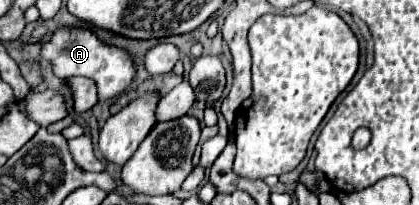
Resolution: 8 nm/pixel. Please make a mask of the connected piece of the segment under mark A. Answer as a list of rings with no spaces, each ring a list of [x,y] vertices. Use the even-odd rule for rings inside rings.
[[[59,26],[51,34],[51,38],[43,42],[39,54],[43,60],[47,60],[51,64],[55,76],[87,76],[87,78],[95,80],[97,92],[99,92],[99,102],[117,98],[121,92],[125,92],[129,88],[129,84],[137,76],[135,56],[131,52],[127,52],[125,48],[103,42],[89,28]]]

